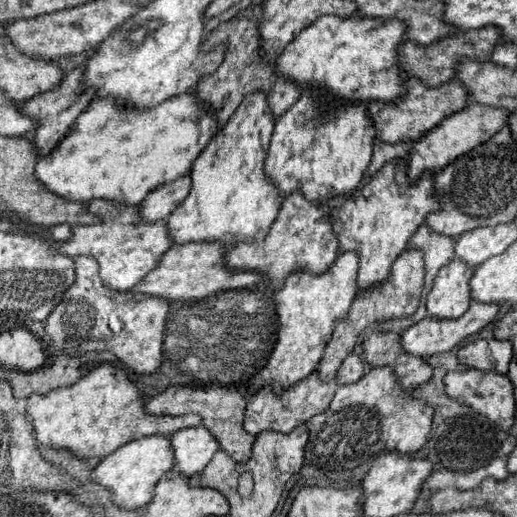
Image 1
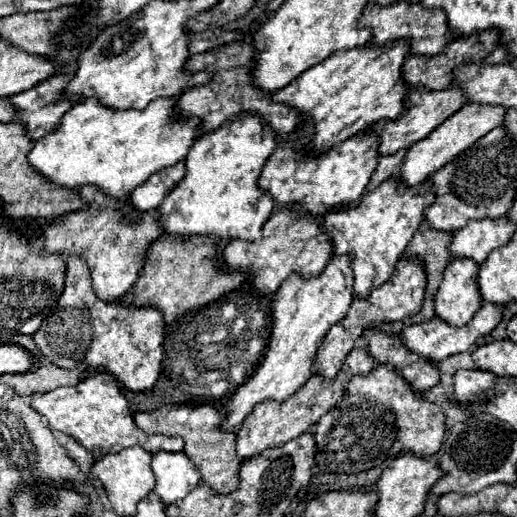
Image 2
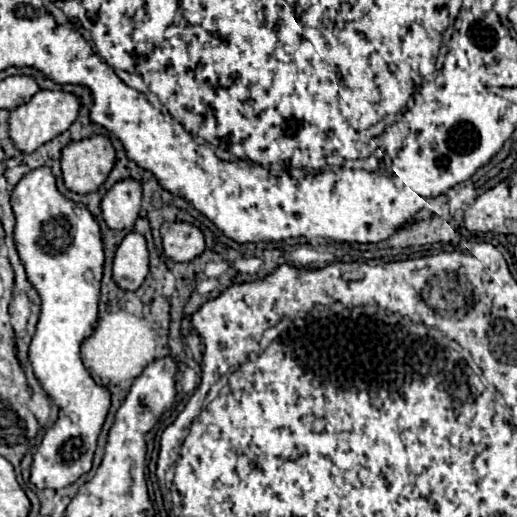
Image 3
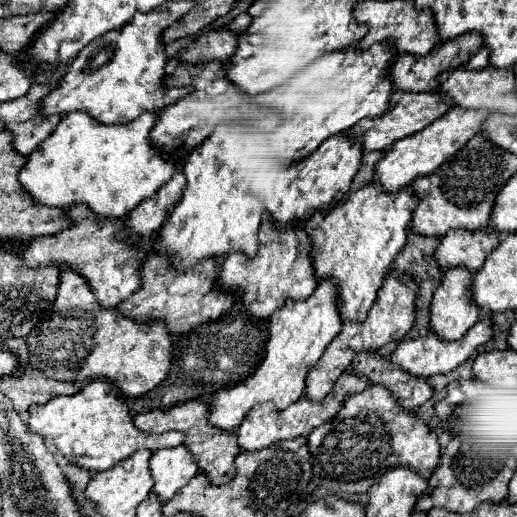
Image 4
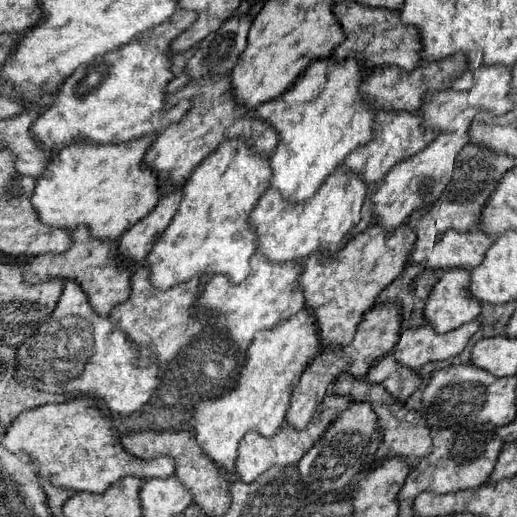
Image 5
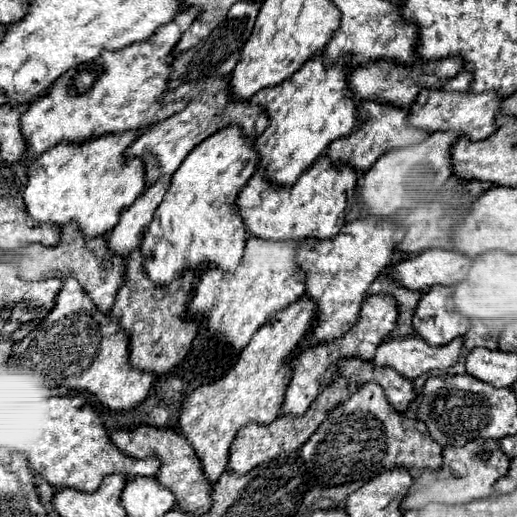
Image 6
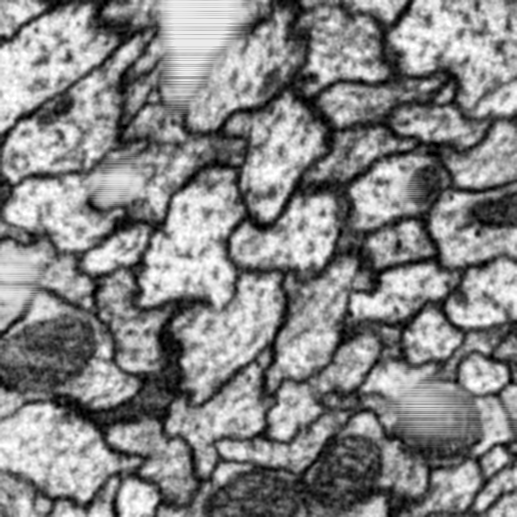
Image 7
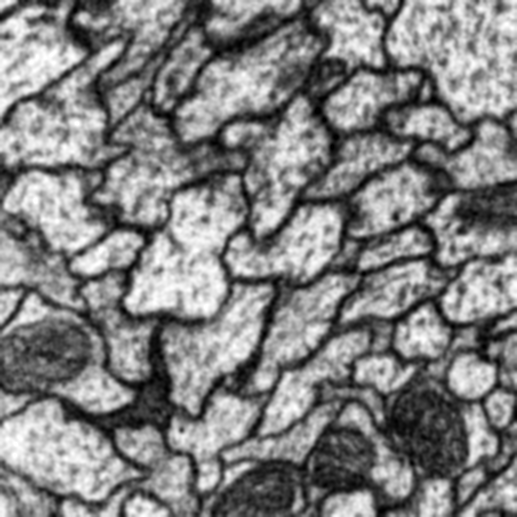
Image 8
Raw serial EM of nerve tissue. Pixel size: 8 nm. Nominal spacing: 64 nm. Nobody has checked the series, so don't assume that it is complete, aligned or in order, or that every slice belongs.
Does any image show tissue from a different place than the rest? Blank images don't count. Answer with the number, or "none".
3

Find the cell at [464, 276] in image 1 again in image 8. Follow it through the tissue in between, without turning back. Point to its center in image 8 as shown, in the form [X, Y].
[422, 335]

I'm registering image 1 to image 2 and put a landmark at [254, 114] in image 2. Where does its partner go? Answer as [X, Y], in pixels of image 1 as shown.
[250, 105]

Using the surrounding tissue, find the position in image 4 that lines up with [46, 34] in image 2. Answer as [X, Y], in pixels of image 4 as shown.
[46, 35]

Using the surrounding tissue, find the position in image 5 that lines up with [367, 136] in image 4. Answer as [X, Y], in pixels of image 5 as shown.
[371, 158]

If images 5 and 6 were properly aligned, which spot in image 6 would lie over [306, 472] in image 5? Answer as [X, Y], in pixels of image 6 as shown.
[311, 450]

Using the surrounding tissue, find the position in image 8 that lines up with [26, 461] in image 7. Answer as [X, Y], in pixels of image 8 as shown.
[38, 452]

